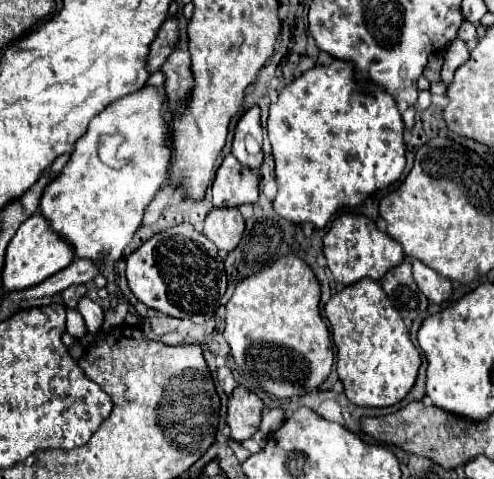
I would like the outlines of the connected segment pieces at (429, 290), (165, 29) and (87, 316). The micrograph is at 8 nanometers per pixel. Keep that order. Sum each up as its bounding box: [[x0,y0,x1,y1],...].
[[412,260,452,302],[146,18,178,74],[77,297,104,333]]

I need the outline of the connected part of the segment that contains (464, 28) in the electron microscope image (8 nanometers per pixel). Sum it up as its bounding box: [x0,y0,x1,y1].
[458,22,476,42]

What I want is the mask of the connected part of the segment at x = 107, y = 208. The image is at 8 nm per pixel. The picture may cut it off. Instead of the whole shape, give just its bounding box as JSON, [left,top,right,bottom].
[40,88,172,282]

